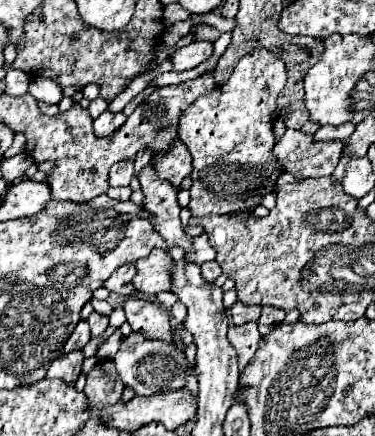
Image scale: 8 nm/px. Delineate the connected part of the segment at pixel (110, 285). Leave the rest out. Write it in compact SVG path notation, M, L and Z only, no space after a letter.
M127 264L127 266L121 266L119 270L115 270L111 274L111 278L103 284L107 290L115 292L115 294L121 294L121 296L129 296L133 294L133 276L135 276L135 264Z

